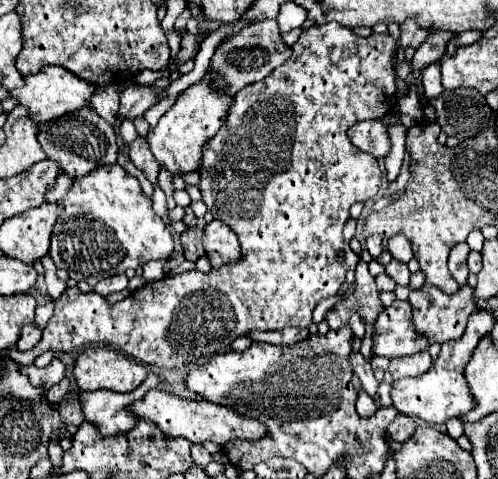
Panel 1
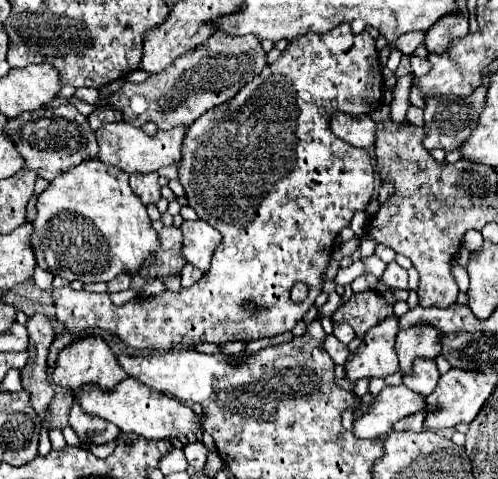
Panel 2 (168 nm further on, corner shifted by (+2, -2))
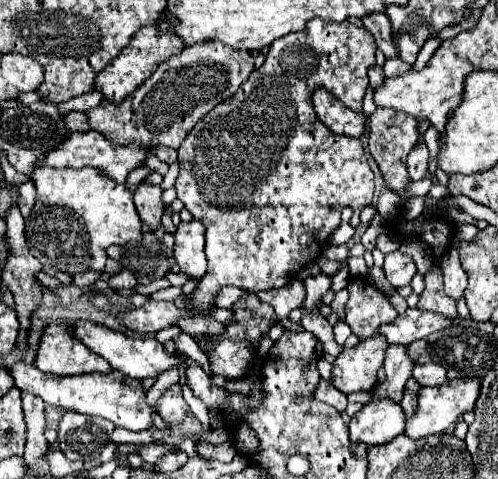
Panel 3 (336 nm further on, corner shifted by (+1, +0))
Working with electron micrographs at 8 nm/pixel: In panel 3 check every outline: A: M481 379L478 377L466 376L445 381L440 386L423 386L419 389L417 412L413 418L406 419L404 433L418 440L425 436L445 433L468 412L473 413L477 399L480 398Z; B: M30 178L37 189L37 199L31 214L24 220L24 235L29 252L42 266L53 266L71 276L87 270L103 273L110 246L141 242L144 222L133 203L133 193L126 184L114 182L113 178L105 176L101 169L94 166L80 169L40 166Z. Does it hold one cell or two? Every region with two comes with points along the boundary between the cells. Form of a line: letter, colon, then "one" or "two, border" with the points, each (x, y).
A: one
B: one

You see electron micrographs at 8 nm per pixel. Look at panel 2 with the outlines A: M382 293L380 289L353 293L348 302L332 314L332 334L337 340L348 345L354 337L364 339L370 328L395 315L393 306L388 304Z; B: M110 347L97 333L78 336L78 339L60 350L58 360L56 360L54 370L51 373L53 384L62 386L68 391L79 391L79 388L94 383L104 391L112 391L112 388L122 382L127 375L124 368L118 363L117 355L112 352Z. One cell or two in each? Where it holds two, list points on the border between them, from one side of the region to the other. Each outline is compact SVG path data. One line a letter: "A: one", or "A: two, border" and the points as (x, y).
A: two, border (333, 322), (346, 323), (356, 336)
B: one

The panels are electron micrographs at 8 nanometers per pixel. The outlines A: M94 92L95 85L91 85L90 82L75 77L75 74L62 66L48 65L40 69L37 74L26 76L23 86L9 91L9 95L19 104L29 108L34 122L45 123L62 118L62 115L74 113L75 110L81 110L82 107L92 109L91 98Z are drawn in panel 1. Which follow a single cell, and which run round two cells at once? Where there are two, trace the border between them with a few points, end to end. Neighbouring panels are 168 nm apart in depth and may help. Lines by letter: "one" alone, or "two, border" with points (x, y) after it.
A: one

